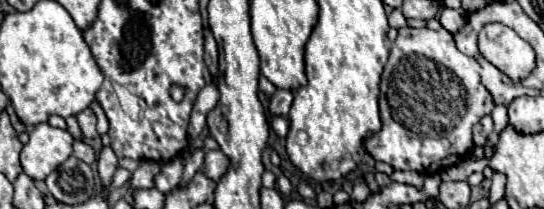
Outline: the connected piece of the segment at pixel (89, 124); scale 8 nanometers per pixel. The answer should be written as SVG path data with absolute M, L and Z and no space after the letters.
M86 108L82 110L78 116L76 116L78 124L80 124L80 130L86 138L96 138L98 132L96 132L96 114L92 112L92 108Z

